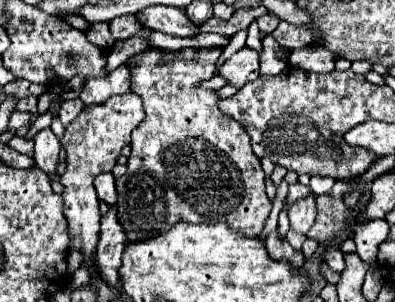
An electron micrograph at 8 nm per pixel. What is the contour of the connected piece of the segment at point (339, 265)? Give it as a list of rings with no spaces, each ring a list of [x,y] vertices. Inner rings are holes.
[[[327,248],[325,258],[327,258],[327,264],[329,264],[329,268],[331,268],[333,272],[337,272],[337,274],[343,272],[345,262],[343,262],[343,254],[341,254],[341,250],[337,250],[337,248]]]

